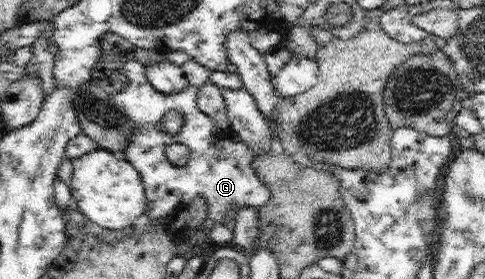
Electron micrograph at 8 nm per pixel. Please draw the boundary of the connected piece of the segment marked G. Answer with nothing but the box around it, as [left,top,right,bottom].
[113,60,271,231]

